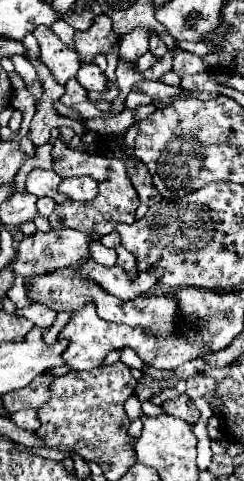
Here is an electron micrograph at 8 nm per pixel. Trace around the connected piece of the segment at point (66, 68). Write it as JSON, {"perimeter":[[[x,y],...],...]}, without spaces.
{"perimeter":[[[39,26],[39,30],[35,30],[33,36],[37,38],[37,42],[41,46],[41,60],[51,70],[55,82],[65,84],[67,80],[71,80],[73,76],[76,76],[77,70],[81,68],[81,62],[79,62],[75,50],[67,48],[53,34],[53,30],[47,28],[47,26]]]}

